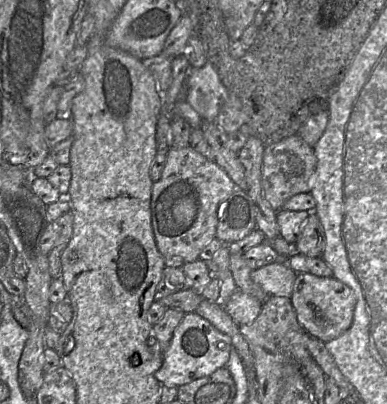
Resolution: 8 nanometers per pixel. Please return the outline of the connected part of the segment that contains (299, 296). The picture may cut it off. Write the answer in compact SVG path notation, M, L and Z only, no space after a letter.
M308 273L297 274L290 301L297 321L306 333L324 343L341 336L352 325L356 295L349 286L334 277L319 277Z

